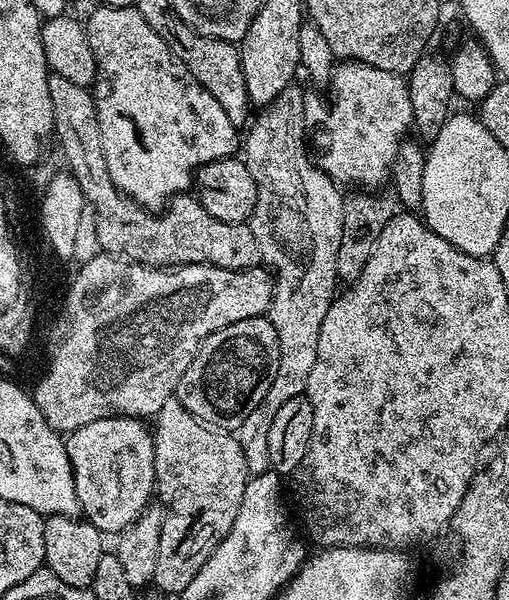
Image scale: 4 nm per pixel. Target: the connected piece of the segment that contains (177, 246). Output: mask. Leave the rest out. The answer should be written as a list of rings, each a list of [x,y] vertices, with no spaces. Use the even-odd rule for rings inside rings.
[[[50,74],[47,81],[48,92],[51,95],[51,111],[53,117],[53,132],[55,140],[61,146],[61,155],[65,158],[64,166],[75,177],[82,189],[86,204],[91,208],[93,216],[93,234],[95,243],[106,255],[119,255],[131,263],[142,263],[148,267],[182,267],[206,263],[212,267],[222,267],[232,271],[246,271],[249,267],[261,263],[259,244],[255,241],[255,233],[251,233],[248,223],[228,223],[219,221],[219,217],[211,217],[207,209],[192,194],[176,195],[165,204],[160,213],[154,213],[141,207],[128,197],[111,181],[111,173],[107,173],[107,161],[103,157],[103,145],[99,133],[97,110],[90,88],[80,87],[63,77]]]

